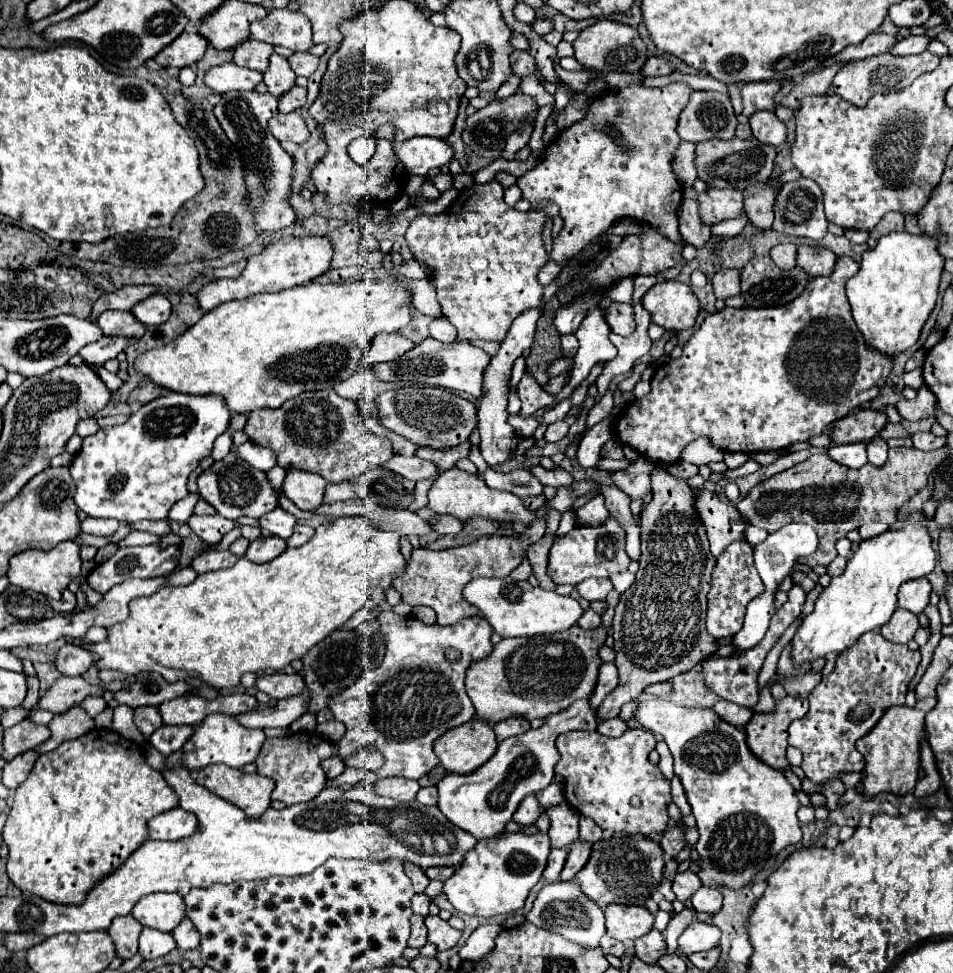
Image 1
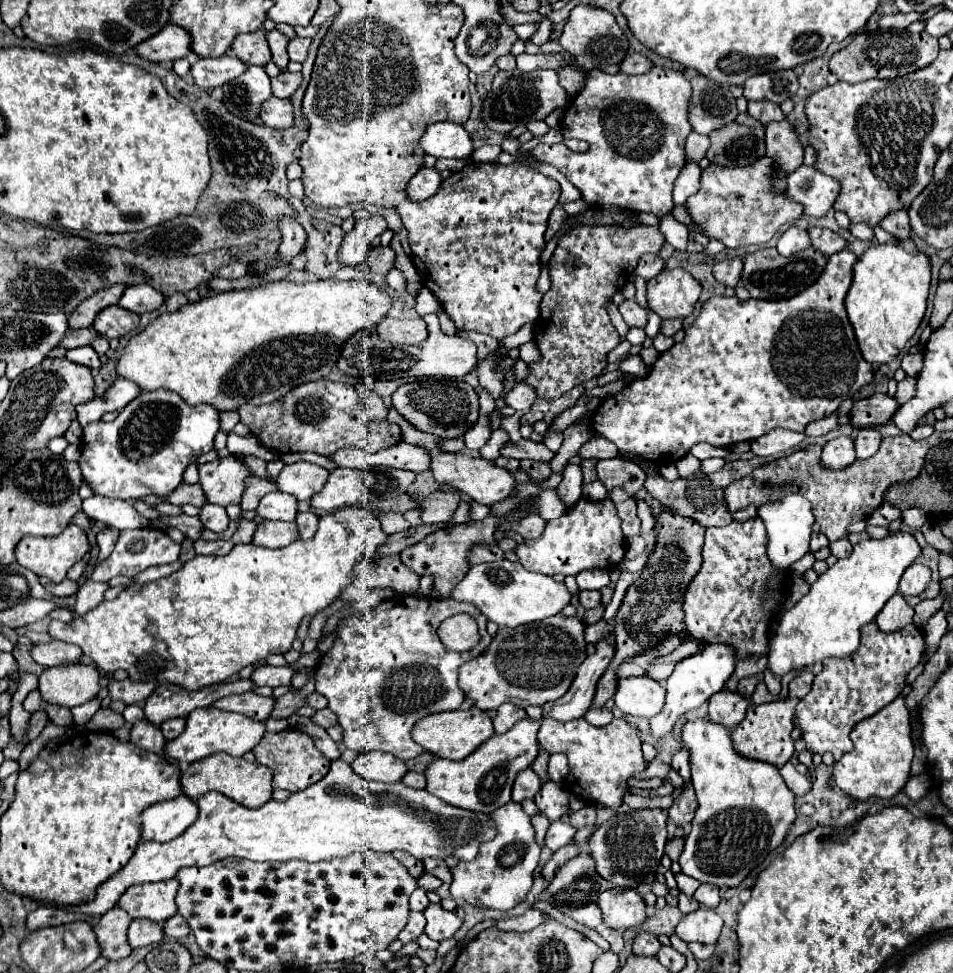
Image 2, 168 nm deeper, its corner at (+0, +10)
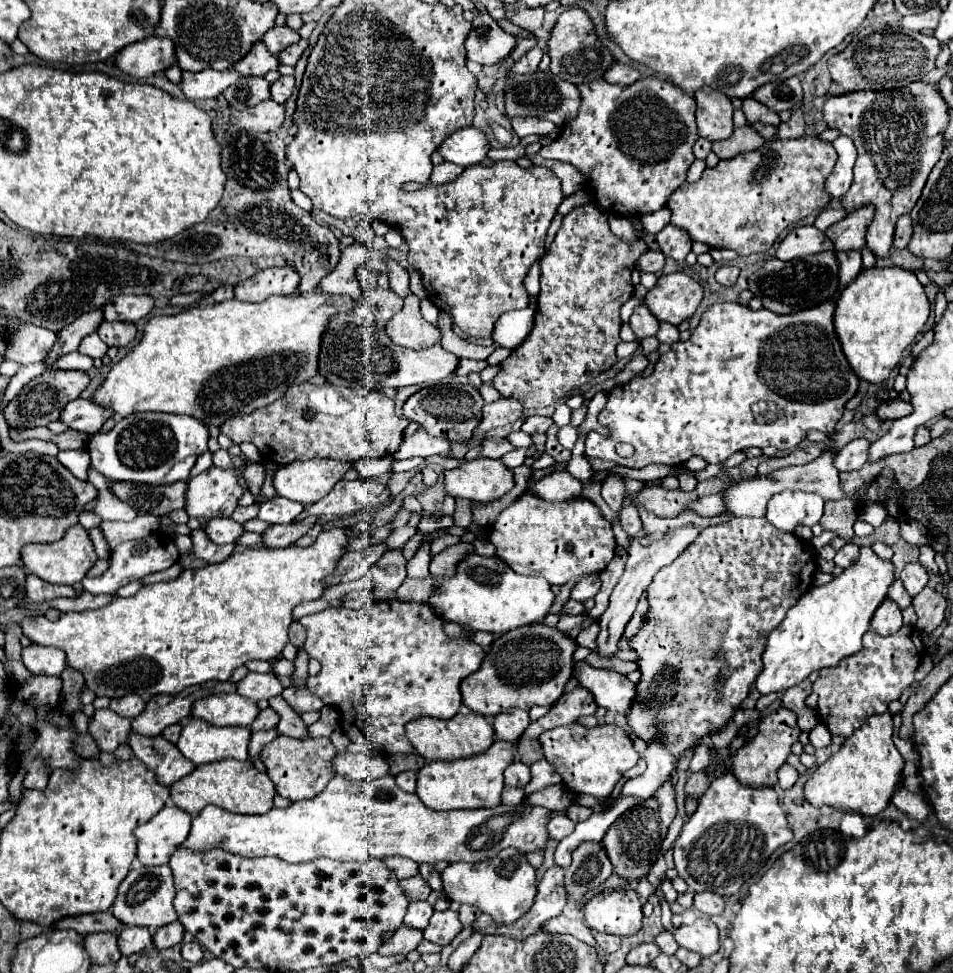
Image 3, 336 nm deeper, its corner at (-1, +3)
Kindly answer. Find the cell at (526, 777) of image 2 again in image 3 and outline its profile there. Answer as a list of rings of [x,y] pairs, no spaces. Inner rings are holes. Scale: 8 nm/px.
[[[514,754],[514,762],[504,770],[506,786],[518,786],[524,788],[530,782],[530,768],[520,762],[518,754]]]

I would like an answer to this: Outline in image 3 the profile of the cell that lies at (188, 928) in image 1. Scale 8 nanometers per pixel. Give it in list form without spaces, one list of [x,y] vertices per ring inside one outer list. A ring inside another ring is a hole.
[[[172,922],[172,924],[158,928],[156,934],[152,936],[152,942],[156,950],[166,950],[166,948],[180,944],[182,936],[184,936],[184,926],[180,922]]]

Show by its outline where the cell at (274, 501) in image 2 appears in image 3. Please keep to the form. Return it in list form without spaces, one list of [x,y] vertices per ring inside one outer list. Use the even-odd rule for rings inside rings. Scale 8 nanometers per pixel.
[[[276,496],[276,498],[260,504],[258,518],[264,522],[270,522],[270,524],[290,524],[302,510],[304,510],[302,504]]]

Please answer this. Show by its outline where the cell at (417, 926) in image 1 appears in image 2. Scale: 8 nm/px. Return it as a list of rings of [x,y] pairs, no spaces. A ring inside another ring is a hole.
[[[413,911],[413,913],[409,915],[409,923],[407,923],[407,927],[399,933],[399,941],[401,941],[401,943],[415,941],[423,931],[425,931],[425,917],[423,917],[423,913]]]

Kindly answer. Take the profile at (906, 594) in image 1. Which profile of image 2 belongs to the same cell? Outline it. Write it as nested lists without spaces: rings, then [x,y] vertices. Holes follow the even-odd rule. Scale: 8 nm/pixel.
[[[913,563],[911,567],[905,569],[901,581],[899,581],[899,593],[903,597],[907,595],[921,595],[925,591],[925,587],[931,581],[931,569],[919,563]]]

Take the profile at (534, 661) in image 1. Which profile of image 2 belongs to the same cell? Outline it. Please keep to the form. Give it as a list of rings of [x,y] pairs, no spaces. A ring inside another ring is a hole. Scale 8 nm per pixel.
[[[555,615],[525,627],[499,629],[487,651],[459,667],[459,687],[483,711],[503,703],[519,707],[545,705],[565,695],[575,669],[585,661],[585,623],[579,617]]]

